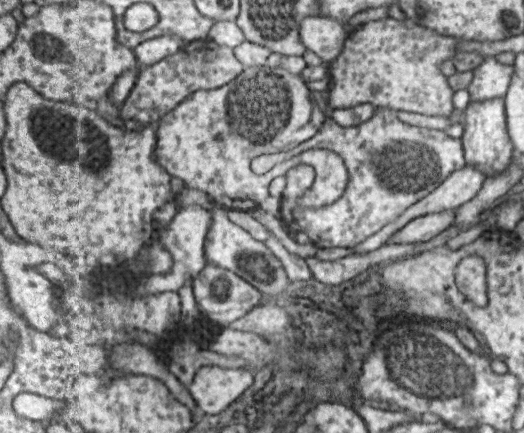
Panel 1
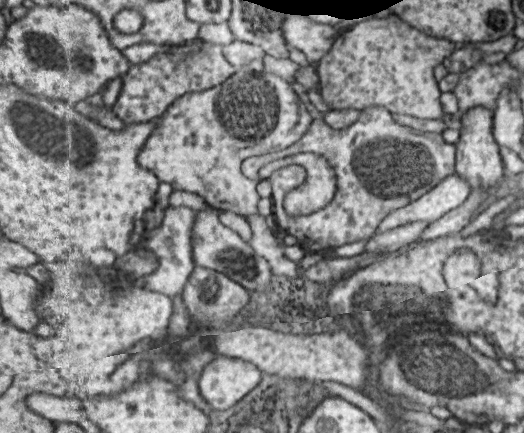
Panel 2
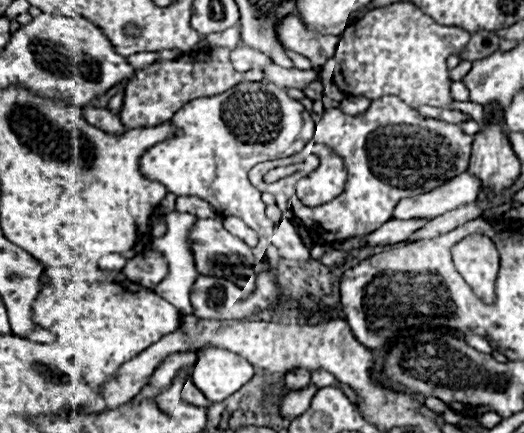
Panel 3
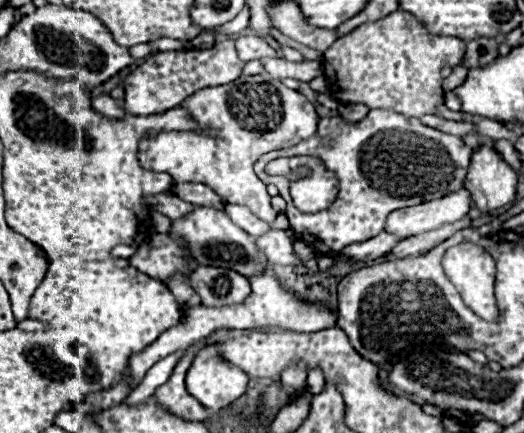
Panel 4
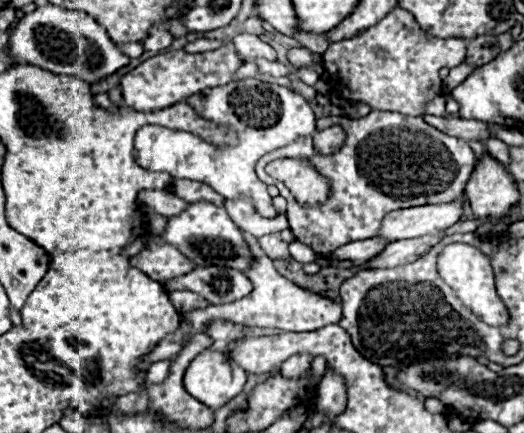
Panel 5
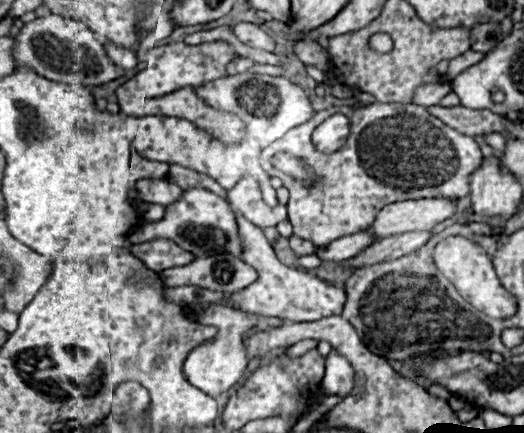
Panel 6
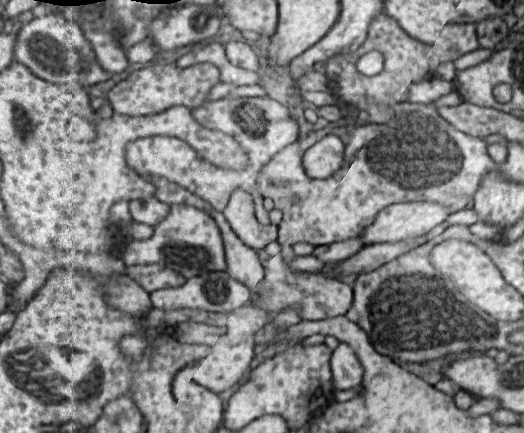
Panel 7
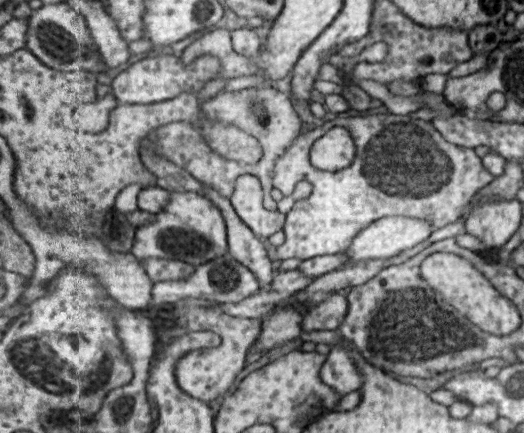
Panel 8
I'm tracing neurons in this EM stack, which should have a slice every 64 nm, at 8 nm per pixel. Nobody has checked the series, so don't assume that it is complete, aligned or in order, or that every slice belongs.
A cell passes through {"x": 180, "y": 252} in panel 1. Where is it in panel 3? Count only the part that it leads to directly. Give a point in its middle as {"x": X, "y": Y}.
{"x": 183, "y": 273}

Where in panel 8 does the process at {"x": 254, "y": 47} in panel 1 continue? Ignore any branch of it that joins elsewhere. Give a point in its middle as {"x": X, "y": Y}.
{"x": 247, "y": 43}

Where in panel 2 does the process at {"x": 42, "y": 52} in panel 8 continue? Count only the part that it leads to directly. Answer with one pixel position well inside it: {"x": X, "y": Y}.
{"x": 62, "y": 55}

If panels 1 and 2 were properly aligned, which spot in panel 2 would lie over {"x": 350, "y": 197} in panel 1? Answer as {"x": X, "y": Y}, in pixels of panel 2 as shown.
{"x": 340, "y": 199}

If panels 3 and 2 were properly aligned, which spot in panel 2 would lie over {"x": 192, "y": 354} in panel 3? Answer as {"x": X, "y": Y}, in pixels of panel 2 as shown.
{"x": 206, "y": 343}

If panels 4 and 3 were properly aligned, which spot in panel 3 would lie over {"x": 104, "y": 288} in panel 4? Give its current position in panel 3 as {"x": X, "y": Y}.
{"x": 100, "y": 297}

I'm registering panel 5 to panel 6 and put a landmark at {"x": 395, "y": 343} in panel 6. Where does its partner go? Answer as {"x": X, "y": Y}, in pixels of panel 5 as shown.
{"x": 394, "y": 353}

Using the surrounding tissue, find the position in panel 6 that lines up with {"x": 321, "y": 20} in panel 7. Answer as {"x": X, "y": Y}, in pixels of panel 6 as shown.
{"x": 329, "y": 0}

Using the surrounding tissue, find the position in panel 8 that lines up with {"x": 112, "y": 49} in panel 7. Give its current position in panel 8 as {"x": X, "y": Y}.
{"x": 119, "y": 38}

